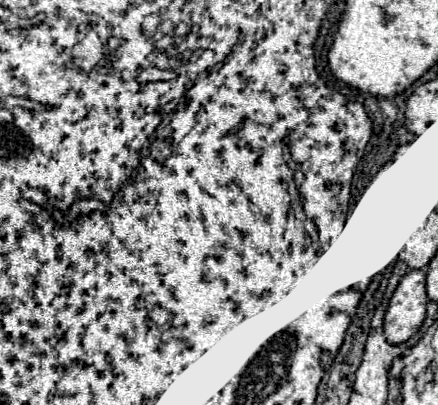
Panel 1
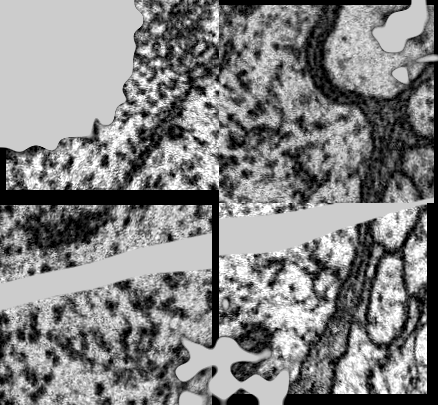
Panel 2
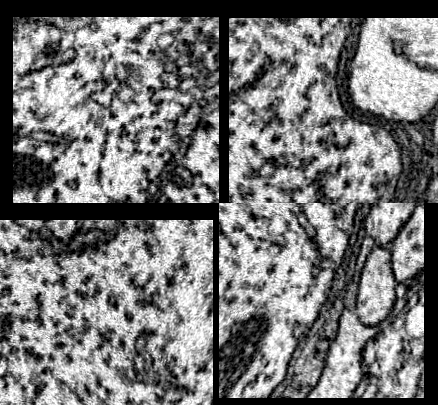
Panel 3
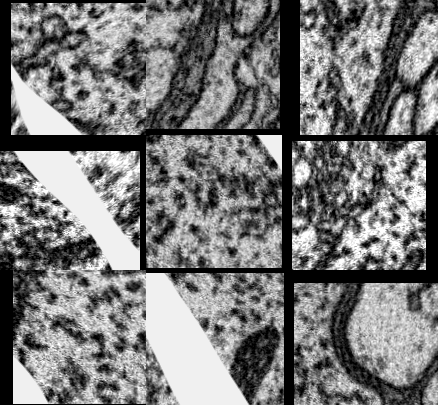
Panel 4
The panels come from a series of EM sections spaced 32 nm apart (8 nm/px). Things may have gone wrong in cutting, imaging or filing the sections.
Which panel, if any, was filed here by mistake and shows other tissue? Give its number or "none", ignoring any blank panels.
none

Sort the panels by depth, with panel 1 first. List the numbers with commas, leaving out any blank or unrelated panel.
1, 3, 2, 4

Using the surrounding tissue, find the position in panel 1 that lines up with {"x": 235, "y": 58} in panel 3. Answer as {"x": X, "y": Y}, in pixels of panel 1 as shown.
{"x": 212, "y": 36}

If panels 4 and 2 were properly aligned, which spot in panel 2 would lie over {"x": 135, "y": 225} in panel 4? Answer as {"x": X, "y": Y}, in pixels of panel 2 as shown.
{"x": 115, "y": 221}

